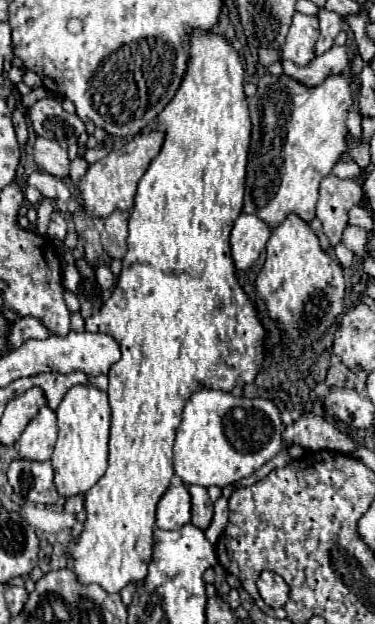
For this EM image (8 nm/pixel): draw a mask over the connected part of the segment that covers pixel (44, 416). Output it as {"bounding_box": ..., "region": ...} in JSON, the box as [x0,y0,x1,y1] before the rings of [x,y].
{"bounding_box":[18,406,58,460],"region":[[[42,406],[36,418],[30,420],[26,430],[18,440],[18,454],[24,460],[50,460],[52,448],[56,444],[58,426],[56,426],[56,412],[48,406]]]}

